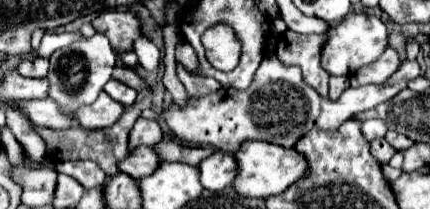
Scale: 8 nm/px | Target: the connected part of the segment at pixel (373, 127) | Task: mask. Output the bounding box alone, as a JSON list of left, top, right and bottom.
[362,119,388,141]

